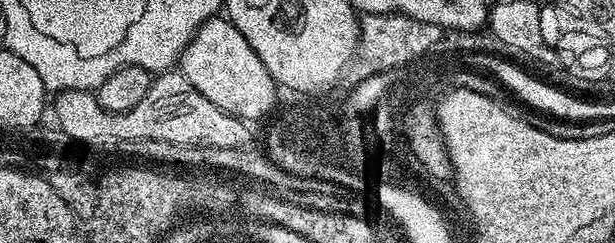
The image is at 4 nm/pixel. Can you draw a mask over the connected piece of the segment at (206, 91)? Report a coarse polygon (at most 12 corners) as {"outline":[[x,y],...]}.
{"outline":[[228,17],[195,32],[179,73],[254,124],[279,87]]}

